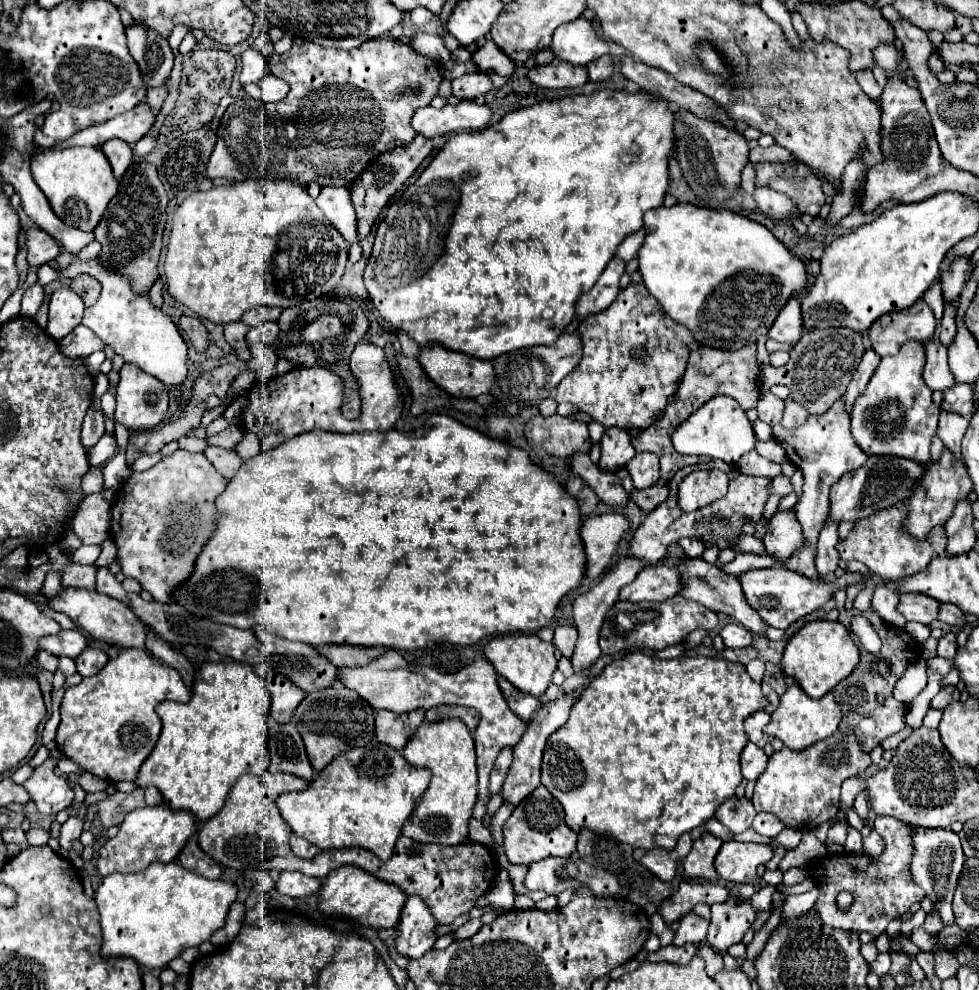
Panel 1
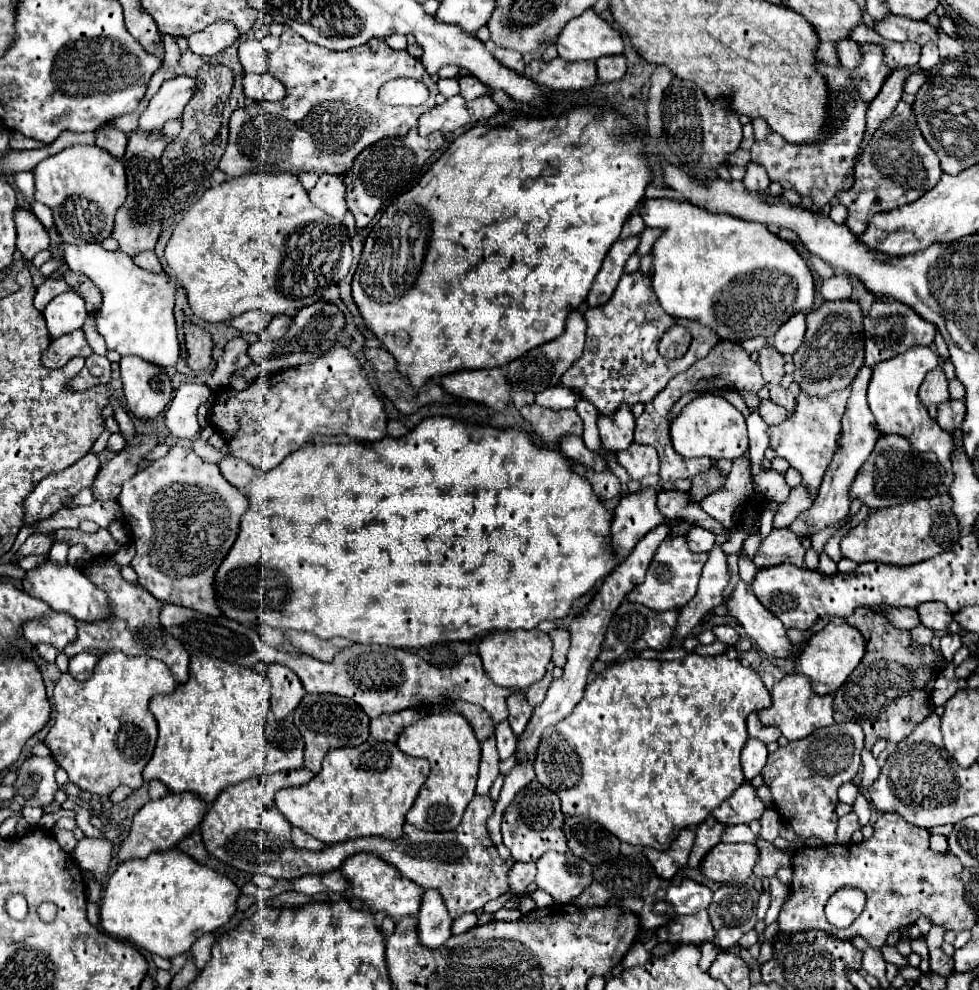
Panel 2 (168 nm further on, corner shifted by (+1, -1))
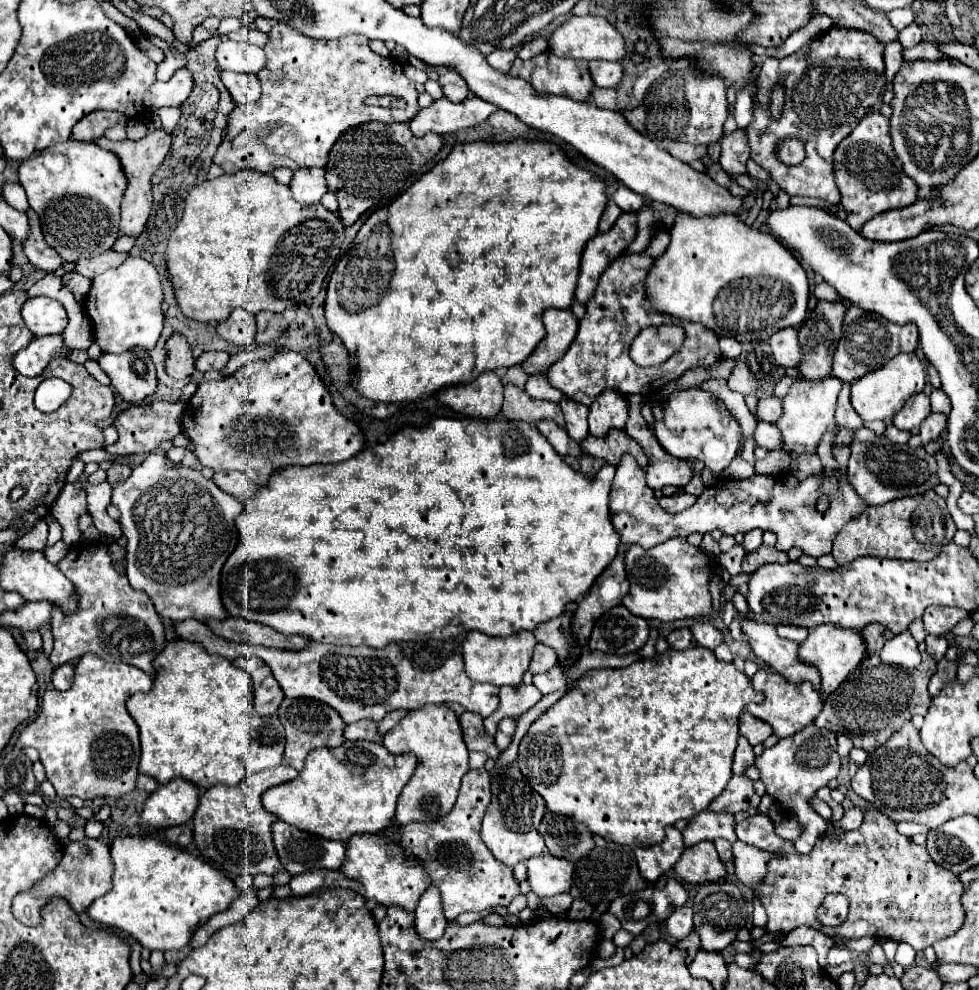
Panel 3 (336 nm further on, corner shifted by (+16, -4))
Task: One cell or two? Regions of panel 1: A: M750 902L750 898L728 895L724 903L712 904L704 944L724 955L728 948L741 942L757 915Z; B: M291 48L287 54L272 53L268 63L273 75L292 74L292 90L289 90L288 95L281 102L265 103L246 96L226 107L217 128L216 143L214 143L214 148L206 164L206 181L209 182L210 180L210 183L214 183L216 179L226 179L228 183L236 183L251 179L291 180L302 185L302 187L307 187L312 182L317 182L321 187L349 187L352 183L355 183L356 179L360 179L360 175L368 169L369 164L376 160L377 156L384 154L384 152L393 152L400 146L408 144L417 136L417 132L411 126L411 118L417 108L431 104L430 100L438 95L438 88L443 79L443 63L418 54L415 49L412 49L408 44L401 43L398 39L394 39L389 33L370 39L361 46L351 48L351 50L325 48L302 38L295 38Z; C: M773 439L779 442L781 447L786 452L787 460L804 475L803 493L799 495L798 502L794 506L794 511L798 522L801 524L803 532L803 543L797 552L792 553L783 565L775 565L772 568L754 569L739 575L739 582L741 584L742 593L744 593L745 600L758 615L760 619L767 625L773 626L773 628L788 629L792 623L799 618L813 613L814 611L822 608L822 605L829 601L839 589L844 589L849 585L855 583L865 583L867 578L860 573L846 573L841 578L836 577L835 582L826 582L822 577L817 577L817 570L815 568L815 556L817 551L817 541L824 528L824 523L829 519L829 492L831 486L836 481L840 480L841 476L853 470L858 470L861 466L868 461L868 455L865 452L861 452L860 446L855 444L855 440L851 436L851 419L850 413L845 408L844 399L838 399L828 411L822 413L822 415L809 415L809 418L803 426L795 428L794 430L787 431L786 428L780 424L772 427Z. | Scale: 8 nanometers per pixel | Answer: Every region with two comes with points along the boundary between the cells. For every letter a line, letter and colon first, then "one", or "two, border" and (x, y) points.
A: one
B: one
C: two, border (782, 565), (807, 577), (816, 577)

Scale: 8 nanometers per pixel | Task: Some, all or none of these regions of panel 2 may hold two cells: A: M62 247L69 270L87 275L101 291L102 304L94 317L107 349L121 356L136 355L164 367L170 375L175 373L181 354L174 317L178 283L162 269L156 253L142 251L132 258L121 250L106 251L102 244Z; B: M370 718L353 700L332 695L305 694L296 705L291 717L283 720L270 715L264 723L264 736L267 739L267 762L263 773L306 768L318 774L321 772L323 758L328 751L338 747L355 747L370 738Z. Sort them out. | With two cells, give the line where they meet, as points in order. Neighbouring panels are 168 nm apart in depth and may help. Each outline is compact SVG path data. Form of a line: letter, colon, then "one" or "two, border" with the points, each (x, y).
A: two, border (132, 258), (135, 263), (146, 270), (163, 271)
B: two, border (292, 717), (294, 725), (303, 740), (304, 767)

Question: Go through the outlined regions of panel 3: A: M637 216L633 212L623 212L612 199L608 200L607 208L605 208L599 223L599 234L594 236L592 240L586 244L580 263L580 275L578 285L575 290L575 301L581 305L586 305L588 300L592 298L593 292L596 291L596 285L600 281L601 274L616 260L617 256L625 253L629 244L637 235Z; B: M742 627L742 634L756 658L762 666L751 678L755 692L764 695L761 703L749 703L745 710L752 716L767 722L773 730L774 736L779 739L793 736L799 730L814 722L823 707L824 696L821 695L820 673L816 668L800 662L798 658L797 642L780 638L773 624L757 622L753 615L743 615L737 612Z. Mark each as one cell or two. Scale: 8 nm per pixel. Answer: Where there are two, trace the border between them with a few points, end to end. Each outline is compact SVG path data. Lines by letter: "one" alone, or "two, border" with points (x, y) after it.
A: two, border (623, 212), (610, 229), (599, 233)
B: two, border (762, 666), (764, 665), (779, 673), (790, 682), (806, 680), (820, 691)

